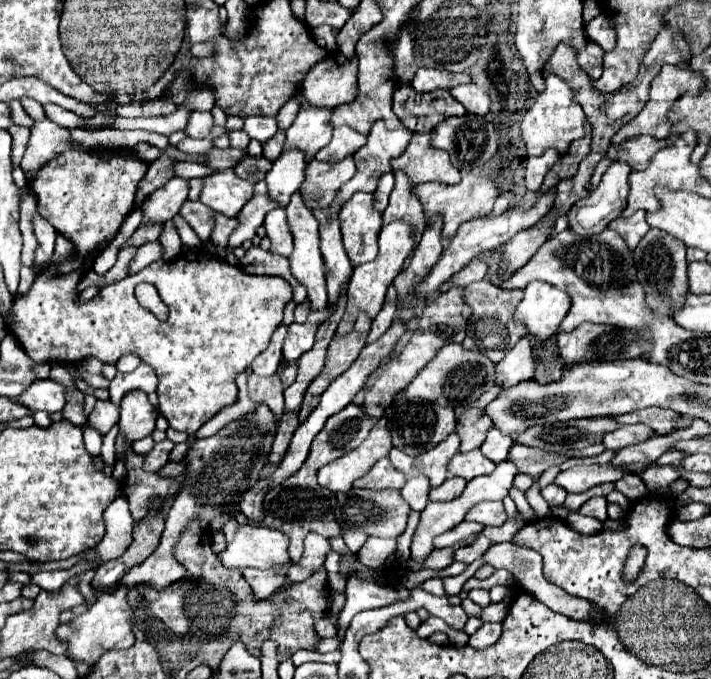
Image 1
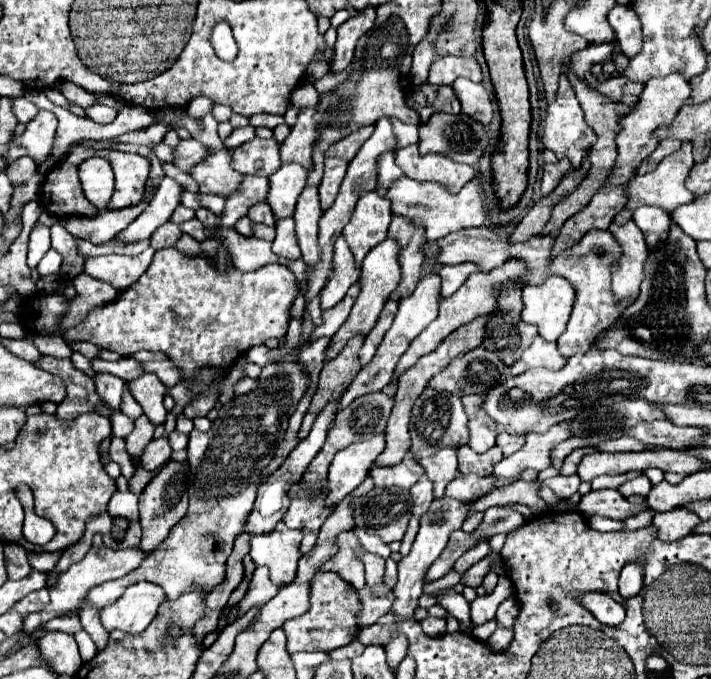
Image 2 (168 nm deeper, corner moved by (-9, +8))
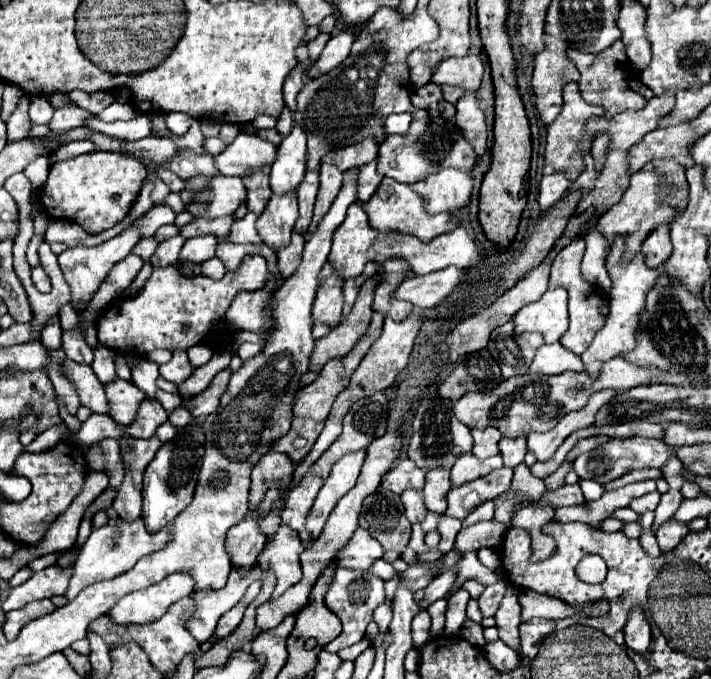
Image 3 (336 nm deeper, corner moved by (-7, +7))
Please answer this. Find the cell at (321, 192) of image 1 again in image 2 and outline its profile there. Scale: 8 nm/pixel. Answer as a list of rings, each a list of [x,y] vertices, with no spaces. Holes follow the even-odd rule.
[[[326,158],[326,164],[324,164],[324,178],[322,178],[322,184],[320,184],[320,204],[324,210],[328,210],[334,200],[336,200],[336,194],[340,190],[340,184],[342,184],[342,178],[346,174],[346,168],[348,164],[340,158]]]

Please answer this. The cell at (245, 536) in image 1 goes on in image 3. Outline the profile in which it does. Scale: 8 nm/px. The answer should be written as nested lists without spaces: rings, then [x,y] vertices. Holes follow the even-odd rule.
[[[280,525],[274,537],[260,551],[258,567],[262,571],[272,571],[276,575],[276,589],[272,597],[280,597],[286,589],[290,589],[302,579],[302,569],[298,561],[302,551],[304,545],[298,533],[286,529],[286,525]]]

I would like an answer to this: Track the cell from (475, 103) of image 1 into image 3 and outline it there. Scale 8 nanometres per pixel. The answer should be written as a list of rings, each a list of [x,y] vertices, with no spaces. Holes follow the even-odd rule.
[[[466,91],[456,103],[456,125],[466,131],[466,139],[474,145],[478,157],[486,149],[486,117],[484,111],[478,109],[478,99],[474,93]]]

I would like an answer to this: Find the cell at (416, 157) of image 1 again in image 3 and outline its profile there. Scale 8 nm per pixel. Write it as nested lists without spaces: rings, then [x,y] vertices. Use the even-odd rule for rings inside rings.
[[[442,169],[412,185],[412,189],[426,201],[428,213],[450,211],[456,213],[468,205],[472,195],[472,175],[460,169]]]

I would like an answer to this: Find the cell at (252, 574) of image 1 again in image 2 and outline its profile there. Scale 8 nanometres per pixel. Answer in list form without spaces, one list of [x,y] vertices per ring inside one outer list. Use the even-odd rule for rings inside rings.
[[[260,566],[254,570],[252,574],[252,580],[250,580],[250,586],[248,586],[248,592],[246,596],[240,600],[238,608],[240,608],[240,616],[246,614],[254,604],[266,604],[270,598],[274,598],[278,594],[278,586],[270,580],[268,576],[268,568]]]

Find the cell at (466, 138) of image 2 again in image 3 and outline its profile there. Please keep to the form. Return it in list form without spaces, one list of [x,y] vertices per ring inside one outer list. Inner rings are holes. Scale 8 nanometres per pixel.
[[[422,119],[412,121],[406,135],[390,135],[380,145],[378,151],[378,169],[382,169],[384,177],[392,177],[400,183],[414,183],[418,177],[426,177],[426,173],[434,173],[438,167],[454,167],[462,171],[472,171],[476,167],[478,155],[468,139],[464,139],[462,131],[454,121],[446,119]]]

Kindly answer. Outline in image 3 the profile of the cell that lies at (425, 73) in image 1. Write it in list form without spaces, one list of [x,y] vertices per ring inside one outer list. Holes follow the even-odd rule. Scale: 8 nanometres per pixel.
[[[476,55],[450,57],[450,59],[444,59],[436,67],[436,71],[432,75],[432,83],[458,85],[466,91],[478,91],[482,73],[484,73],[484,65],[482,65],[480,57],[476,57]]]

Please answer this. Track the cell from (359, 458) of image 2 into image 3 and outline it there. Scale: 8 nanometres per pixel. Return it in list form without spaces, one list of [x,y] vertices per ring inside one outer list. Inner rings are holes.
[[[360,449],[354,453],[346,453],[344,457],[340,457],[334,463],[330,477],[326,479],[324,487],[320,489],[320,493],[312,505],[312,511],[308,515],[308,521],[306,521],[312,537],[316,537],[322,531],[322,527],[324,527],[328,515],[332,513],[334,505],[338,503],[338,499],[342,499],[356,485],[364,459],[366,459],[366,449]]]

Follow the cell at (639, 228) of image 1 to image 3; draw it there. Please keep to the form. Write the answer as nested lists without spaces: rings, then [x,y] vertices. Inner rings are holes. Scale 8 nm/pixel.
[[[658,225],[644,239],[642,253],[646,255],[648,267],[660,267],[670,257],[670,229],[668,229],[668,225]]]

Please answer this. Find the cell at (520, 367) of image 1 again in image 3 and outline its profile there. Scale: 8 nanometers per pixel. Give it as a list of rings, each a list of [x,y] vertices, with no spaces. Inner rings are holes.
[[[560,343],[542,345],[536,351],[534,361],[530,365],[532,373],[544,373],[544,375],[558,375],[564,371],[582,371],[582,369],[584,365],[580,357],[564,349]]]

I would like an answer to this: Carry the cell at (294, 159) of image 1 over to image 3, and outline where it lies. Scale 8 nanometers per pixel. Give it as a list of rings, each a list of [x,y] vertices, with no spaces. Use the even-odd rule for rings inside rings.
[[[296,191],[288,193],[272,193],[264,213],[258,219],[258,233],[264,243],[268,243],[274,251],[290,241],[290,233],[298,219]]]

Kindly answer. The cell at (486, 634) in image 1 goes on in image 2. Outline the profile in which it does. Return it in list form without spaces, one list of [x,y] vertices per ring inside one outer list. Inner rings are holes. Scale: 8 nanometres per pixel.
[[[498,628],[498,630],[488,638],[486,644],[488,644],[494,652],[504,652],[504,648],[508,648],[510,642],[512,642],[512,632]]]

